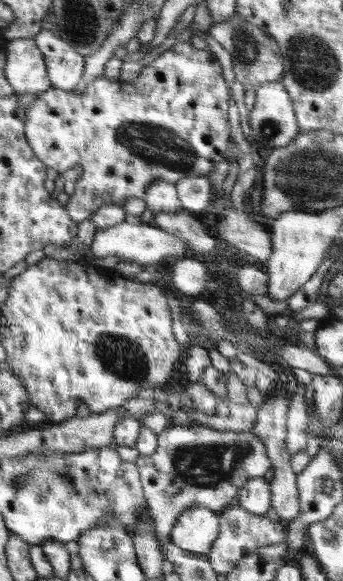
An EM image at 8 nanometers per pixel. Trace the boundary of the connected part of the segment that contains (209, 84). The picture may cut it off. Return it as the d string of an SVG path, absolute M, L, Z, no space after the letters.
M171 41L168 46L163 48L160 56L157 56L157 58L141 69L133 82L121 82L120 80L112 82L107 77L101 76L91 81L87 85L85 92L65 91L52 86L29 104L27 113L24 116L24 132L34 155L49 168L53 168L53 170L57 170L62 174L70 168L75 168L77 165L83 169L83 174L76 180L73 194L70 194L67 205L64 206L71 220L78 224L91 217L96 209L101 208L103 205L109 203L121 205L132 196L144 199L147 187L156 180L161 179L176 184L183 178L207 176L208 172L213 170L216 164L225 159L227 155L226 152L231 136L229 124L227 123L229 99L230 91L223 77L223 69L211 49L199 50L191 43L185 43L185 41Z

